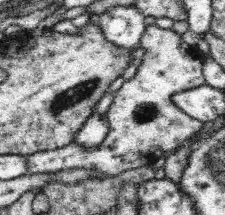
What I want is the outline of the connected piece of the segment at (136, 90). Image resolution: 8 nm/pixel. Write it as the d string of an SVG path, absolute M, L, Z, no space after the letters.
M148 25L140 39L140 47L144 49L144 58L138 66L133 78L124 81L122 86L117 90L109 110L107 111L107 121L109 124L106 138L94 149L84 149L80 143L70 143L62 148L35 152L34 154L25 155L27 162L28 174L52 174L62 170L72 170L72 168L89 168L108 174L110 177L130 170L153 164L156 159L164 158L166 154L182 147L184 142L194 138L203 126L203 122L196 120L186 113L182 112L172 101L171 96L177 92L184 92L205 84L202 75L202 62L204 54L197 46L189 47L180 34L156 25Z

